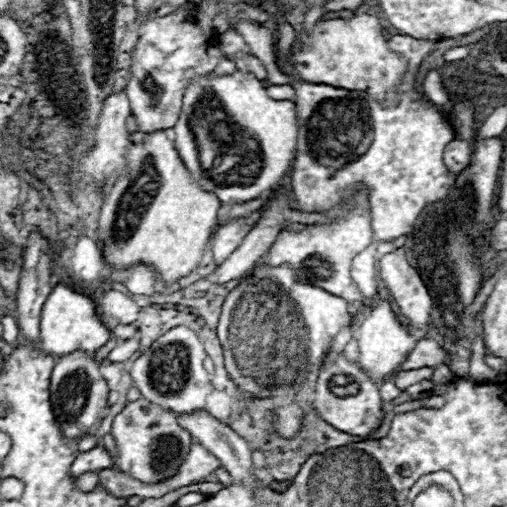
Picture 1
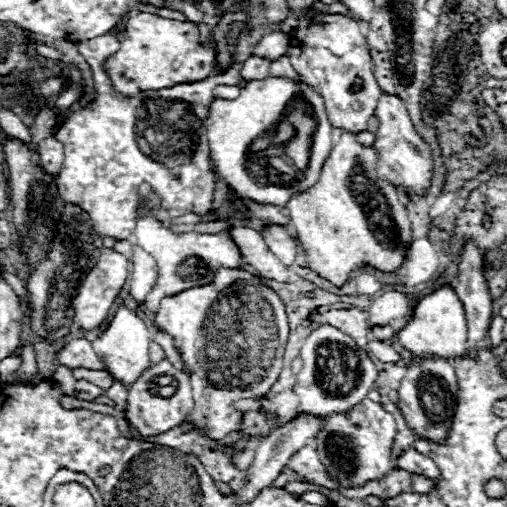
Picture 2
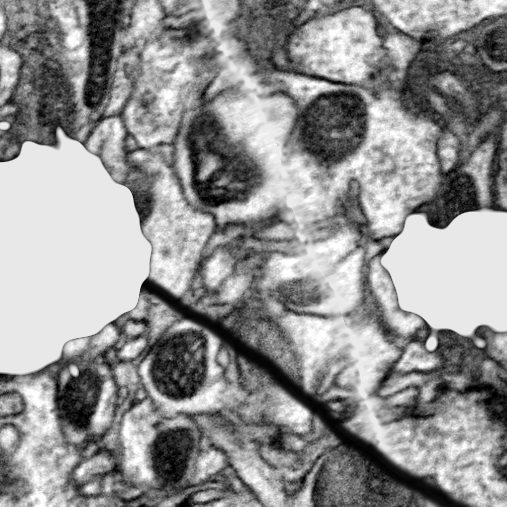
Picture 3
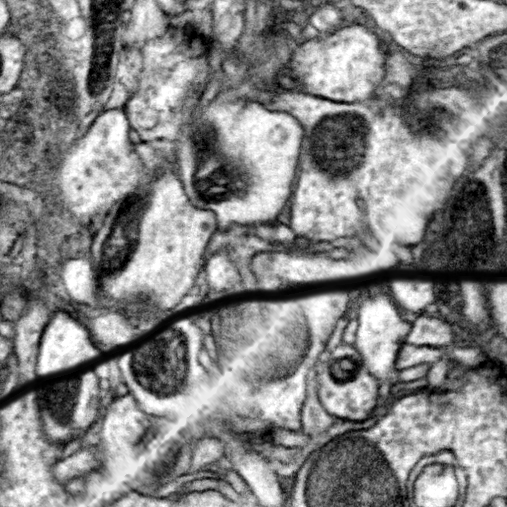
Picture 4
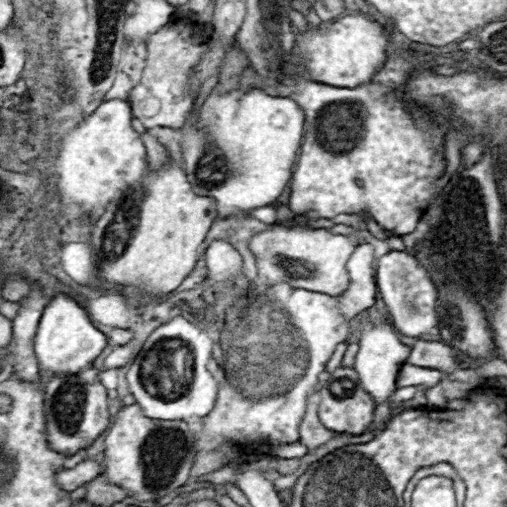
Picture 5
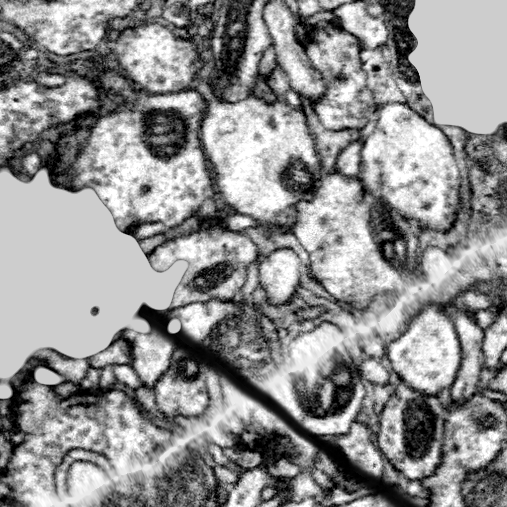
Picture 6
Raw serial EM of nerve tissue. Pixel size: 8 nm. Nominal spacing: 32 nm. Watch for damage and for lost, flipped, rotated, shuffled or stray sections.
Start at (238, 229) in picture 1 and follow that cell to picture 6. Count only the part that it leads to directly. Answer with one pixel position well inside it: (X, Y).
(280, 270)

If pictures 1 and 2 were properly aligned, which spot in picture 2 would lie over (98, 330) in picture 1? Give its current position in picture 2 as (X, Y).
(408, 330)

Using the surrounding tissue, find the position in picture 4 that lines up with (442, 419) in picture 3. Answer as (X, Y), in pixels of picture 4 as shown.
(456, 394)

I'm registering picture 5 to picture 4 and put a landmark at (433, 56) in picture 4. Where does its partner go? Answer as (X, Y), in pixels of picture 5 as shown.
(435, 43)

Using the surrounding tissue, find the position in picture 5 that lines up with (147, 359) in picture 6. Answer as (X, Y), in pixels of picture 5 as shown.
(382, 381)

